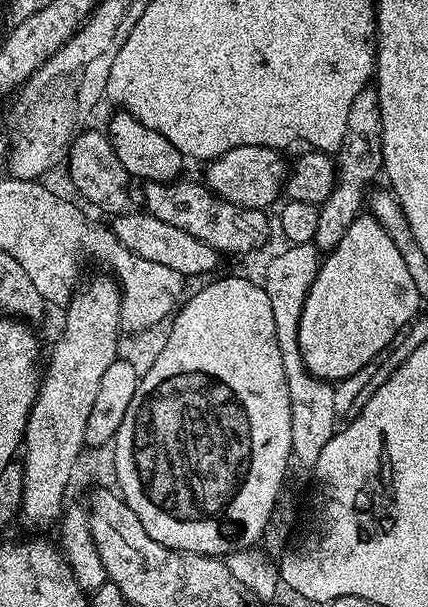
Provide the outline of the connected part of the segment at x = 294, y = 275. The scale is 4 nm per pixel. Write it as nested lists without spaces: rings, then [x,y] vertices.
[[[314,243],[293,244],[284,247],[284,252],[279,252],[267,264],[267,273],[261,277],[264,290],[269,294],[269,306],[273,306],[273,326],[277,334],[277,346],[281,350],[281,362],[285,370],[285,382],[289,390],[289,402],[291,403],[291,455],[296,461],[307,466],[314,466],[317,458],[321,458],[321,450],[329,438],[333,438],[337,431],[337,417],[333,410],[334,387],[326,380],[318,380],[301,358],[301,346],[299,345],[299,327],[301,326],[301,310],[305,310],[305,298],[313,286],[313,278],[317,278],[321,263],[321,253]]]

